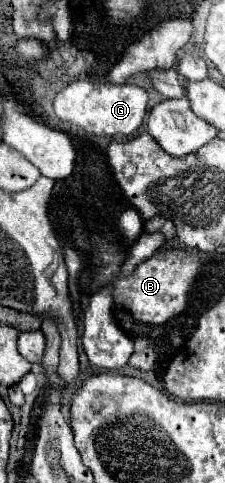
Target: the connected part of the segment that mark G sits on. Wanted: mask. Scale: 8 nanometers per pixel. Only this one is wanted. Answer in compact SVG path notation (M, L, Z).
M75 80L67 88L63 88L55 102L55 114L63 122L71 122L83 128L89 134L99 136L131 136L141 126L145 112L147 112L147 92L135 84L111 84L111 82L89 82L89 80Z

